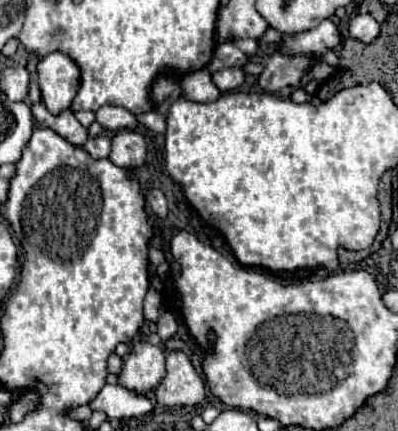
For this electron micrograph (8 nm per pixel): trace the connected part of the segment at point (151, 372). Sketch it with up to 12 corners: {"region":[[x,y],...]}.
{"region":[[139,341],[117,385],[145,395],[165,377],[165,353]]}

